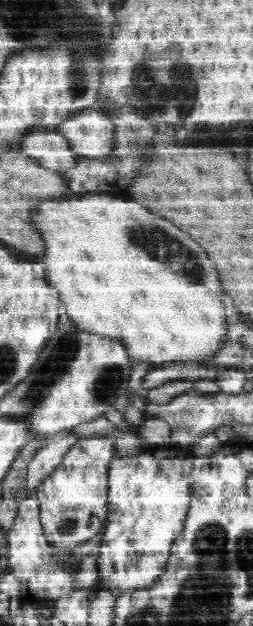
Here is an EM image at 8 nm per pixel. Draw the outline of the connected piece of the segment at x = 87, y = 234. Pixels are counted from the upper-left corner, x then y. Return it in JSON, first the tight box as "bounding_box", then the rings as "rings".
{"bounding_box":[40,193,230,368],"rings":[[[106,193],[94,195],[76,195],[69,201],[62,203],[52,203],[52,207],[42,207],[44,215],[40,215],[40,230],[44,233],[44,241],[46,241],[46,278],[52,281],[52,285],[60,291],[60,299],[66,305],[66,313],[76,321],[76,325],[82,331],[108,338],[116,337],[116,341],[124,345],[125,353],[129,361],[132,363],[148,363],[150,367],[158,368],[168,363],[206,363],[206,361],[214,361],[218,357],[218,353],[230,343],[230,321],[228,321],[228,313],[226,313],[226,287],[224,287],[224,279],[222,275],[218,275],[218,267],[216,263],[210,259],[206,247],[202,247],[194,237],[190,237],[184,229],[180,229],[178,225],[174,225],[168,219],[156,217],[154,213],[150,213],[146,207],[140,205],[138,201],[134,201],[134,197],[130,196],[110,196]]]}

